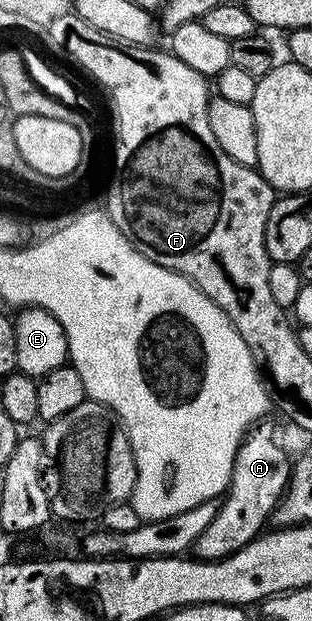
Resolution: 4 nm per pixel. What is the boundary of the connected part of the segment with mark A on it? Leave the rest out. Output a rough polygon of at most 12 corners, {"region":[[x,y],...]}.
{"region":[[258,423],[235,454],[219,514],[191,549],[222,560],[266,531],[291,456]]}

